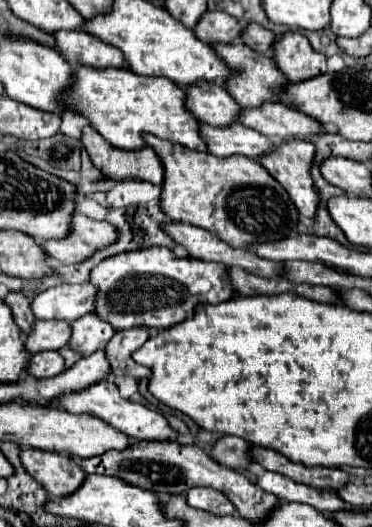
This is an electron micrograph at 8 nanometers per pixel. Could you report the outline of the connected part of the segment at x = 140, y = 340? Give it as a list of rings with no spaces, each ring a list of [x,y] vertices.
[[[147,327],[115,331],[115,335],[109,339],[109,345],[105,345],[105,355],[109,357],[109,365],[113,369],[113,375],[117,375],[117,377],[129,375],[135,379],[149,377],[151,371],[131,359],[131,353],[137,347],[141,347],[147,341],[147,337],[149,337]]]

